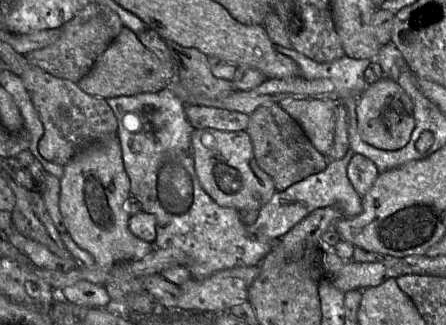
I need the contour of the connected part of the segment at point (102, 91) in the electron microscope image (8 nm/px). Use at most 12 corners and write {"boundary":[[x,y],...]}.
{"boundary":[[129,28],[76,84],[106,100],[175,80]]}

